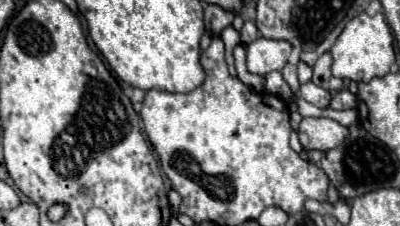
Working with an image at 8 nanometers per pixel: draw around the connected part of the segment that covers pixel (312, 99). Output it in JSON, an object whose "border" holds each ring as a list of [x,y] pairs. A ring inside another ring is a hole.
{"border":[[[306,82],[300,86],[300,94],[304,96],[304,100],[308,100],[310,104],[318,106],[318,108],[328,108],[330,106],[330,92],[316,86],[314,82]]]}

